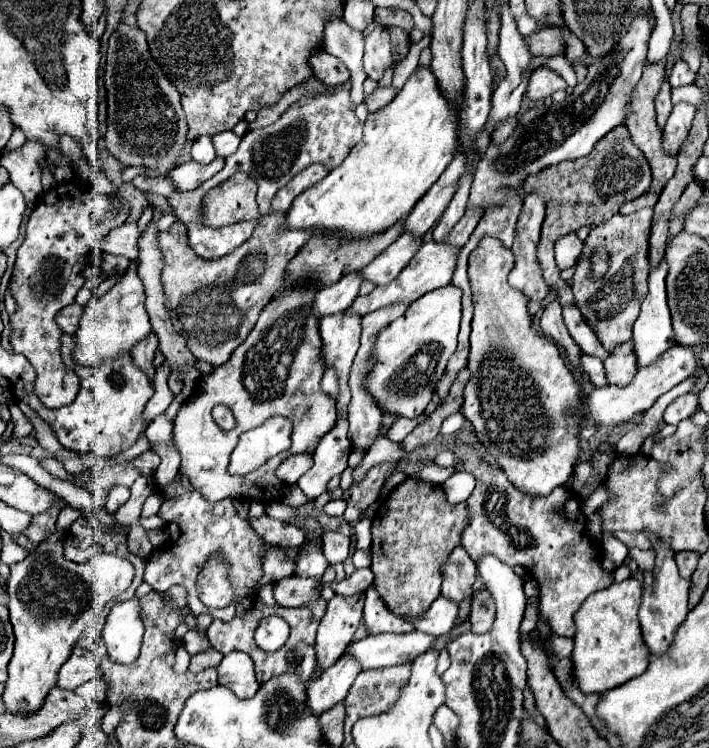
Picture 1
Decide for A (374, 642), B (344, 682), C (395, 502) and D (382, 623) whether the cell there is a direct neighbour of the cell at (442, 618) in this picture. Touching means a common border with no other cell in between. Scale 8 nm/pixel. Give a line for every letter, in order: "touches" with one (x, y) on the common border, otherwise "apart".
A: touches (426, 632)
B: apart
C: touches (426, 610)
D: touches (411, 622)

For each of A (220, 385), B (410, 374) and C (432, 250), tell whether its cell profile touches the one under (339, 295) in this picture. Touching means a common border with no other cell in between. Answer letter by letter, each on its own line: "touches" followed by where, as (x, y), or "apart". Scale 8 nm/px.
A: touches (313, 303)
B: apart
C: touches (352, 302)

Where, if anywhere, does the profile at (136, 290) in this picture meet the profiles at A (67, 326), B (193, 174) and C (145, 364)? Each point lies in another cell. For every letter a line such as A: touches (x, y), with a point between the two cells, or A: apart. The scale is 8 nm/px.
A: touches (80, 321)
B: apart
C: touches (139, 341)

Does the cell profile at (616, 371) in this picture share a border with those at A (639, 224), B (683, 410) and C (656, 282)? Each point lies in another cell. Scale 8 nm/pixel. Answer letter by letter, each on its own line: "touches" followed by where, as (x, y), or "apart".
A: touches (620, 344)
B: apart
C: touches (633, 355)

